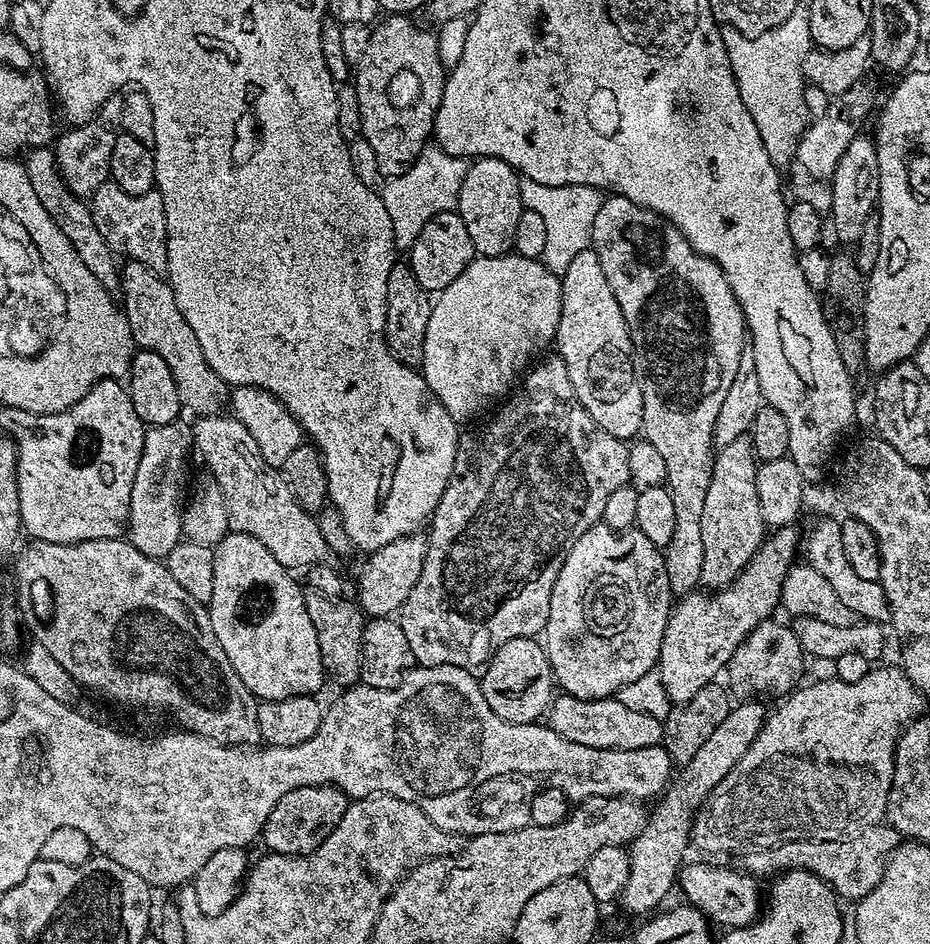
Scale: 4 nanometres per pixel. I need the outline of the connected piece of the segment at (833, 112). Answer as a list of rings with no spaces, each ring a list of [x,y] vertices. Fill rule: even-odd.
[[[867,79],[859,80],[850,90],[840,96],[833,96],[829,102],[829,109],[822,118],[811,121],[807,131],[800,137],[800,147],[796,150],[795,163],[801,164],[809,172],[811,179],[826,180],[831,178],[838,166],[838,158],[846,154],[846,146],[854,142],[854,138],[861,135],[864,119],[871,117],[872,103],[876,100],[876,92],[868,85]]]

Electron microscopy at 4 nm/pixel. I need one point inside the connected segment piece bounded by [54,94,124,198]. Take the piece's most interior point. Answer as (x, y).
(83, 153)

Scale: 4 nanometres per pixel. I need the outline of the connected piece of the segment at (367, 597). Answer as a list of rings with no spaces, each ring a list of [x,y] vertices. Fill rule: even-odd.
[[[413,534],[390,542],[390,546],[382,546],[365,559],[368,561],[360,568],[360,581],[356,584],[355,596],[365,617],[391,617],[399,613],[406,598],[410,598],[410,590],[414,590],[414,582],[422,578],[422,566],[426,562],[427,553],[427,535]]]

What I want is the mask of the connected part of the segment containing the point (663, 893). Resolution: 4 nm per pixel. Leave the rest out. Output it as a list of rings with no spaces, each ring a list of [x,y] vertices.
[[[748,698],[740,702],[737,708],[736,705],[729,707],[726,718],[722,718],[714,734],[706,738],[698,754],[694,754],[694,758],[690,758],[690,762],[683,764],[675,773],[674,779],[655,801],[656,809],[647,813],[644,829],[628,848],[630,878],[626,878],[626,886],[618,901],[625,913],[633,917],[655,913],[661,907],[659,904],[667,898],[668,891],[677,887],[680,869],[686,863],[684,855],[690,849],[692,819],[714,786],[718,786],[718,782],[722,782],[722,778],[726,778],[726,774],[730,774],[730,770],[742,762],[746,750],[754,746],[754,738],[758,738],[766,719],[766,708],[760,704],[763,703],[759,699]]]

